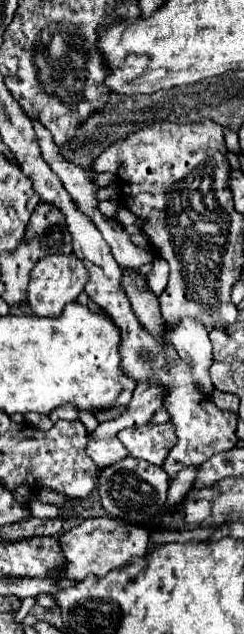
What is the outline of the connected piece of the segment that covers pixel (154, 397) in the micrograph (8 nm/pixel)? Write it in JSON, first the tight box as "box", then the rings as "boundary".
{"box":[91,383,163,439],"boundary":[[[137,383],[133,391],[133,399],[127,405],[125,413],[121,413],[117,419],[99,423],[99,427],[91,433],[95,439],[107,439],[115,437],[121,429],[127,427],[141,427],[147,425],[157,409],[161,409],[163,403],[163,387],[149,383]]]}

